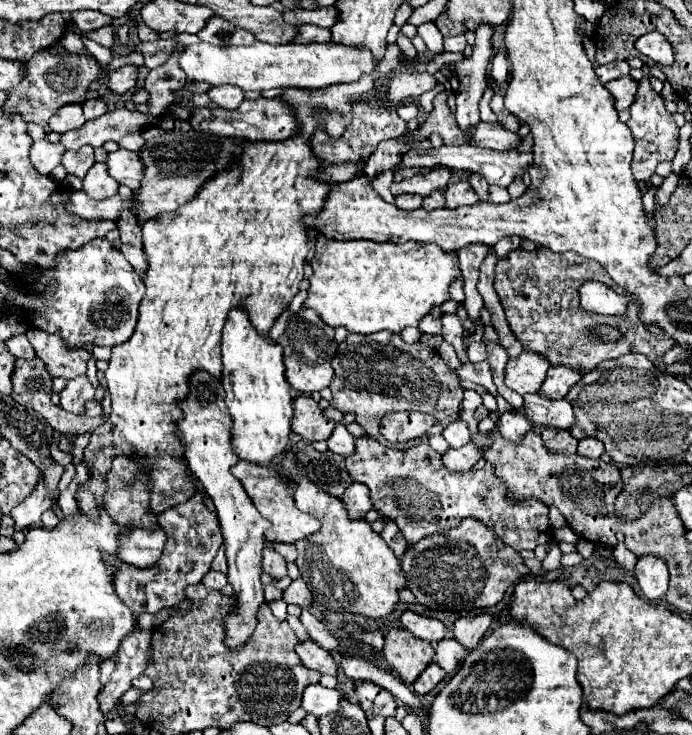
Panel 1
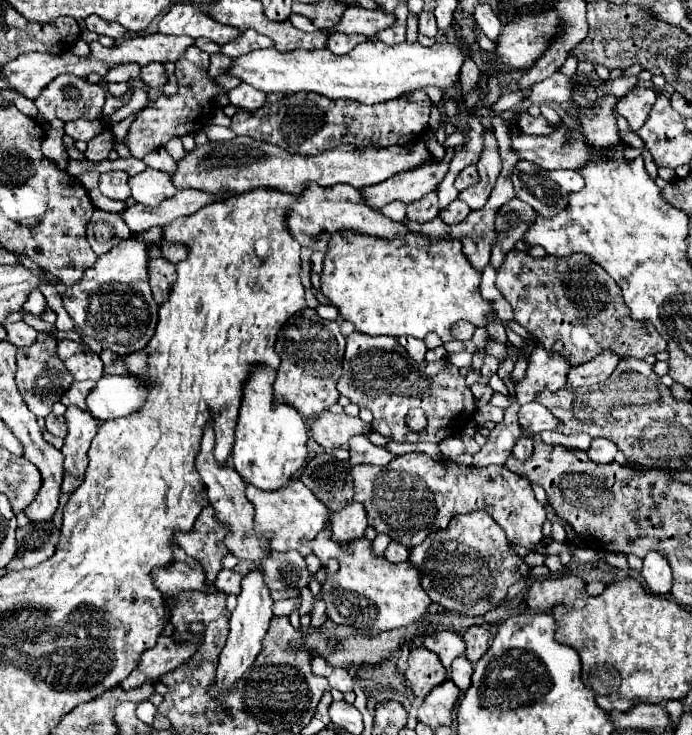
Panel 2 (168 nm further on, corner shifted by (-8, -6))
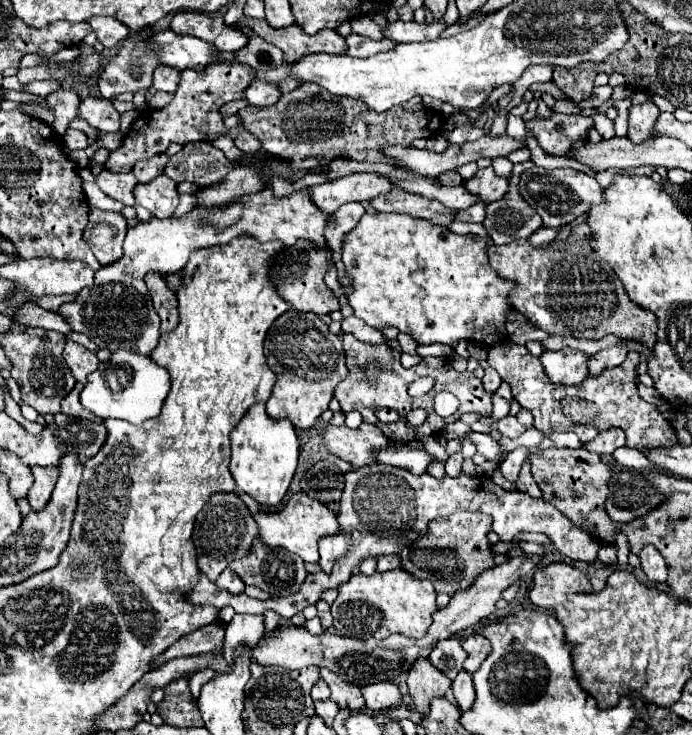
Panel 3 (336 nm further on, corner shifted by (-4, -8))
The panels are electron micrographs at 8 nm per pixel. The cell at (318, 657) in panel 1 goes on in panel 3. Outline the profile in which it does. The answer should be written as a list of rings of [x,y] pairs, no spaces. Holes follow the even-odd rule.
[[[321,668],[319,674],[321,674],[321,680],[325,680],[327,686],[331,688],[331,700],[335,700],[339,704],[339,708],[361,710],[365,706],[359,686],[345,682],[343,678],[339,678],[335,672],[331,672],[327,668]]]

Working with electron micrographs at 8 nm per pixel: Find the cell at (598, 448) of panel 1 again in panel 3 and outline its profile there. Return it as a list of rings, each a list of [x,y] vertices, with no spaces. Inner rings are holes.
[[[605,430],[595,440],[587,442],[583,448],[595,454],[613,454],[617,448],[625,446],[625,436],[621,430]]]

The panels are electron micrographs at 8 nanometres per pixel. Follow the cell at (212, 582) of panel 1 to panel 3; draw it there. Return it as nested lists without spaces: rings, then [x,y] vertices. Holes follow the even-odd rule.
[[[223,570],[215,584],[217,584],[221,590],[227,590],[227,592],[231,592],[231,594],[241,594],[241,592],[245,590],[243,580],[239,580],[239,576],[235,576],[235,572],[231,572],[231,570]]]

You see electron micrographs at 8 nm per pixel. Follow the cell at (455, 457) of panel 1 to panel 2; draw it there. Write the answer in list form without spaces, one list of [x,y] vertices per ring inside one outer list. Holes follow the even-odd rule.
[[[511,400],[509,408],[505,410],[505,418],[501,424],[491,430],[491,436],[487,444],[481,448],[479,454],[473,456],[473,466],[489,466],[489,464],[501,464],[505,466],[515,442],[521,438],[523,430],[517,424],[517,410],[519,402]]]

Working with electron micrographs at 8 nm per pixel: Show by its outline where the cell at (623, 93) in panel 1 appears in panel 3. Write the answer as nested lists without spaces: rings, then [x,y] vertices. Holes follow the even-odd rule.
[[[653,102],[633,104],[629,108],[629,130],[627,136],[631,142],[639,144],[651,136],[651,128],[655,124],[655,116],[659,116],[659,108]]]

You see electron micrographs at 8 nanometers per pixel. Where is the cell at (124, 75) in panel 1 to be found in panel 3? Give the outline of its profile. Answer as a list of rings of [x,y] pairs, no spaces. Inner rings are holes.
[[[163,66],[155,68],[155,72],[153,72],[153,88],[155,90],[175,92],[177,82],[179,82],[179,72],[175,72],[175,68],[163,68]]]

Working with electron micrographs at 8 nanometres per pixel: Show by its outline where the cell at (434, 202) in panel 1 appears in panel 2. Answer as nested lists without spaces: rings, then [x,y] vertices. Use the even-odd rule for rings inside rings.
[[[453,200],[453,202],[449,204],[449,208],[443,210],[439,216],[441,216],[441,220],[443,220],[445,224],[459,224],[459,222],[463,222],[463,220],[467,218],[469,212],[471,212],[471,208],[469,208],[465,202]]]

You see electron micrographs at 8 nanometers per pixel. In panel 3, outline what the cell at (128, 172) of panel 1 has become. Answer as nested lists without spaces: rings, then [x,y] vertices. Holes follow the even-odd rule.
[[[159,174],[147,184],[137,184],[133,194],[137,204],[145,206],[155,218],[169,218],[179,206],[177,182],[167,174]]]

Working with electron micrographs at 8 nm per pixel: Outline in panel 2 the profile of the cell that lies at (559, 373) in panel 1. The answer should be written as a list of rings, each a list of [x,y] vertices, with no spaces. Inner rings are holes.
[[[605,350],[599,356],[595,356],[591,362],[585,362],[581,366],[573,366],[567,374],[567,386],[565,388],[579,388],[579,386],[593,386],[599,382],[605,382],[621,358],[613,350]]]

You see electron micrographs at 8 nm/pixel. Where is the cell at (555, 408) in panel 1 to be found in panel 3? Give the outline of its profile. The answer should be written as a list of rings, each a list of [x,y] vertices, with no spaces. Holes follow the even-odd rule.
[[[505,416],[505,418],[501,418],[501,420],[497,422],[497,428],[499,428],[501,434],[507,436],[507,438],[517,438],[517,436],[523,434],[523,426],[519,424],[519,420],[517,420],[515,416]]]

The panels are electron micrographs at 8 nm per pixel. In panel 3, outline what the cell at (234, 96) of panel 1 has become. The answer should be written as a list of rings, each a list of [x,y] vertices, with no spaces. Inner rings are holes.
[[[253,80],[247,88],[245,88],[245,100],[251,106],[273,106],[279,100],[281,92],[277,90],[275,84],[271,82],[261,82],[261,80]]]

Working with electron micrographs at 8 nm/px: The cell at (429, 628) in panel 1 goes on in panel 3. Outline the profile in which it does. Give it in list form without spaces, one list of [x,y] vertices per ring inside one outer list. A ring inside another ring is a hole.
[[[457,638],[439,640],[439,644],[435,644],[433,652],[429,654],[431,664],[435,668],[439,668],[451,680],[461,670],[461,664],[463,664],[465,658],[467,658],[467,652],[461,648],[461,642]]]

